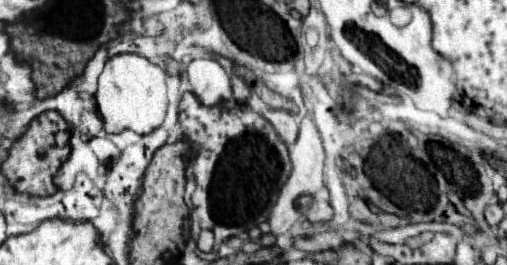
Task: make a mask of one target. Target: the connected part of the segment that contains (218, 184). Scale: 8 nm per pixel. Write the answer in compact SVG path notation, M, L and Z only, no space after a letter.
M184 93L182 97L178 121L186 139L198 145L194 163L198 187L192 195L194 209L190 215L190 233L194 239L206 227L214 233L216 247L220 247L228 237L244 235L266 223L282 185L292 173L288 149L272 123L238 103L206 107L192 93Z

